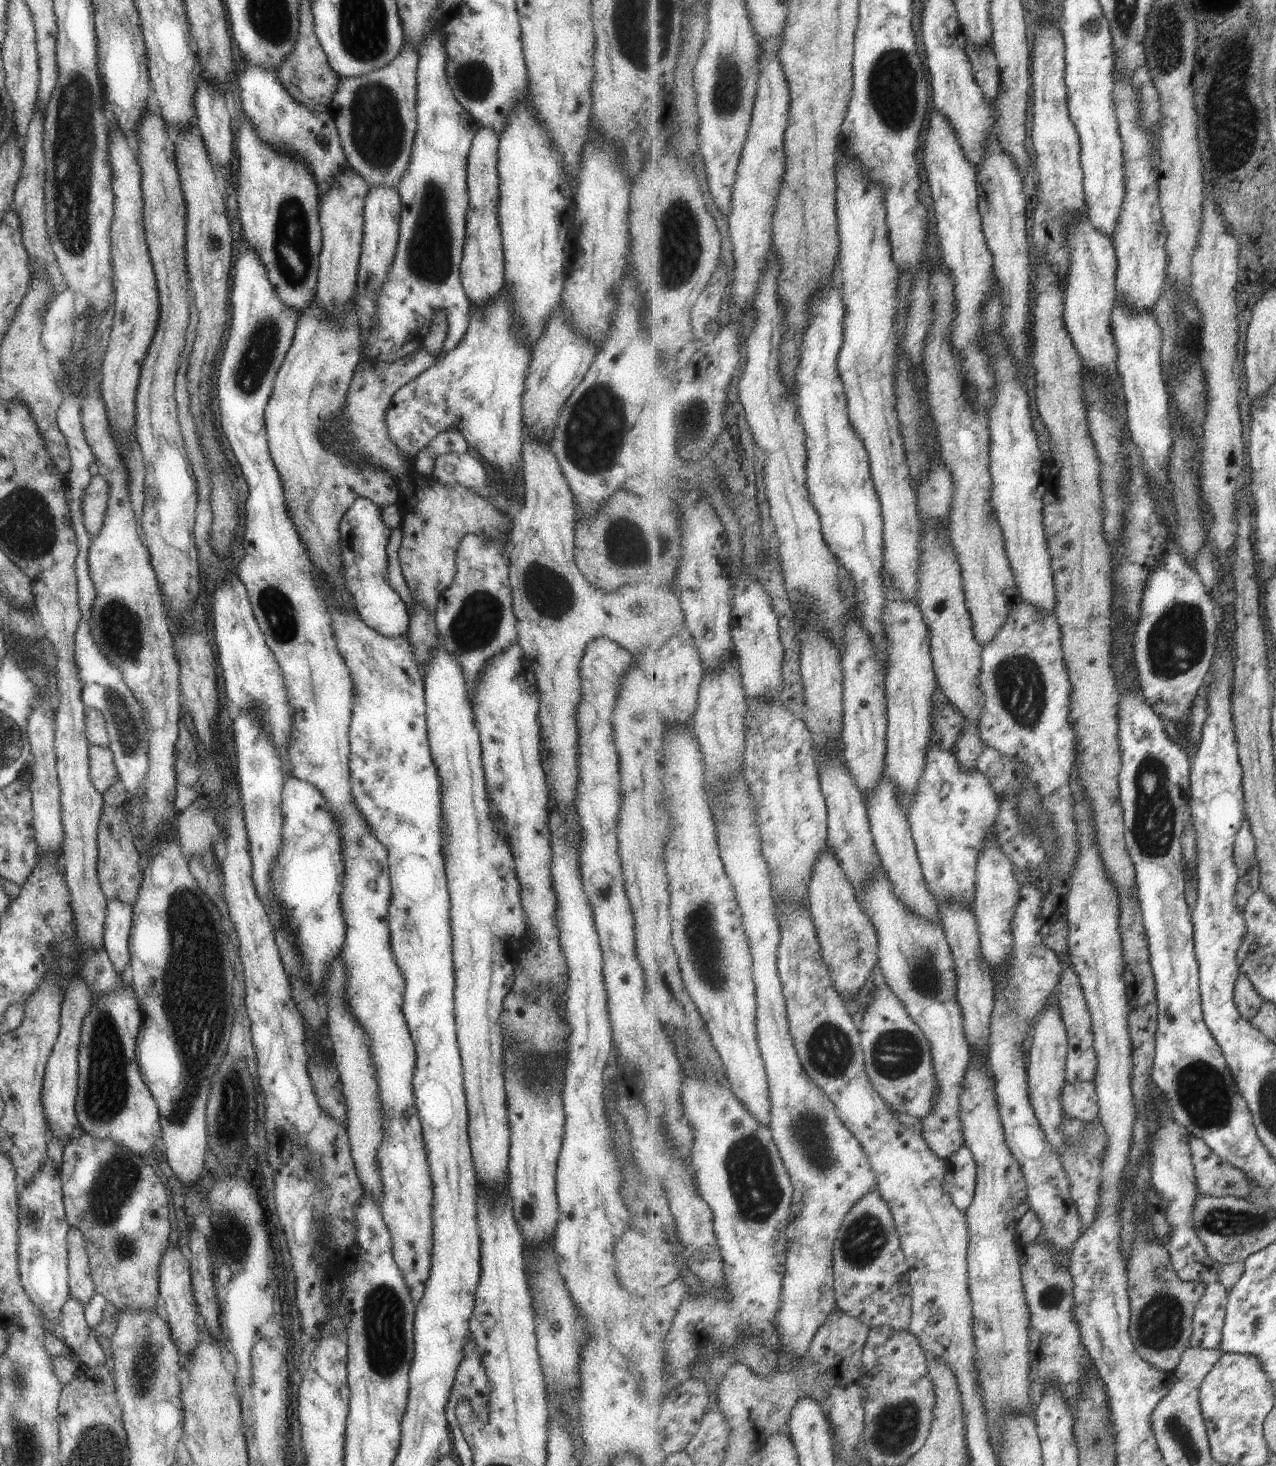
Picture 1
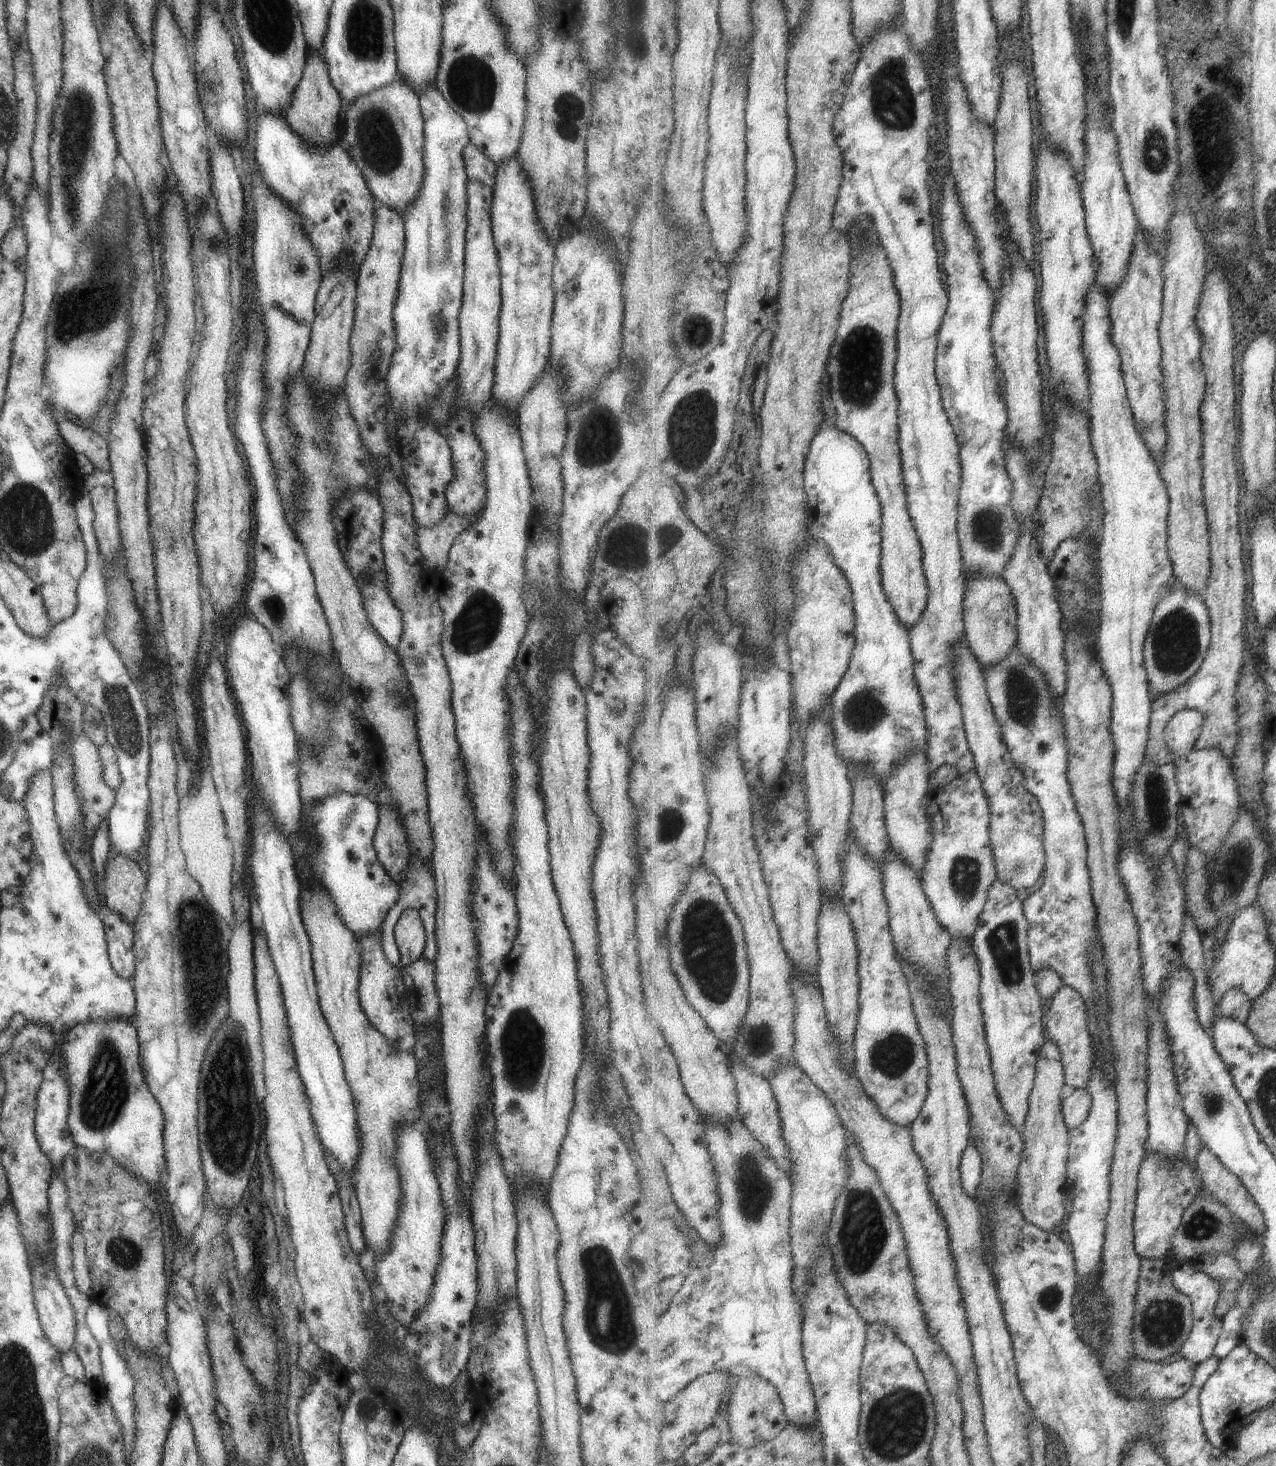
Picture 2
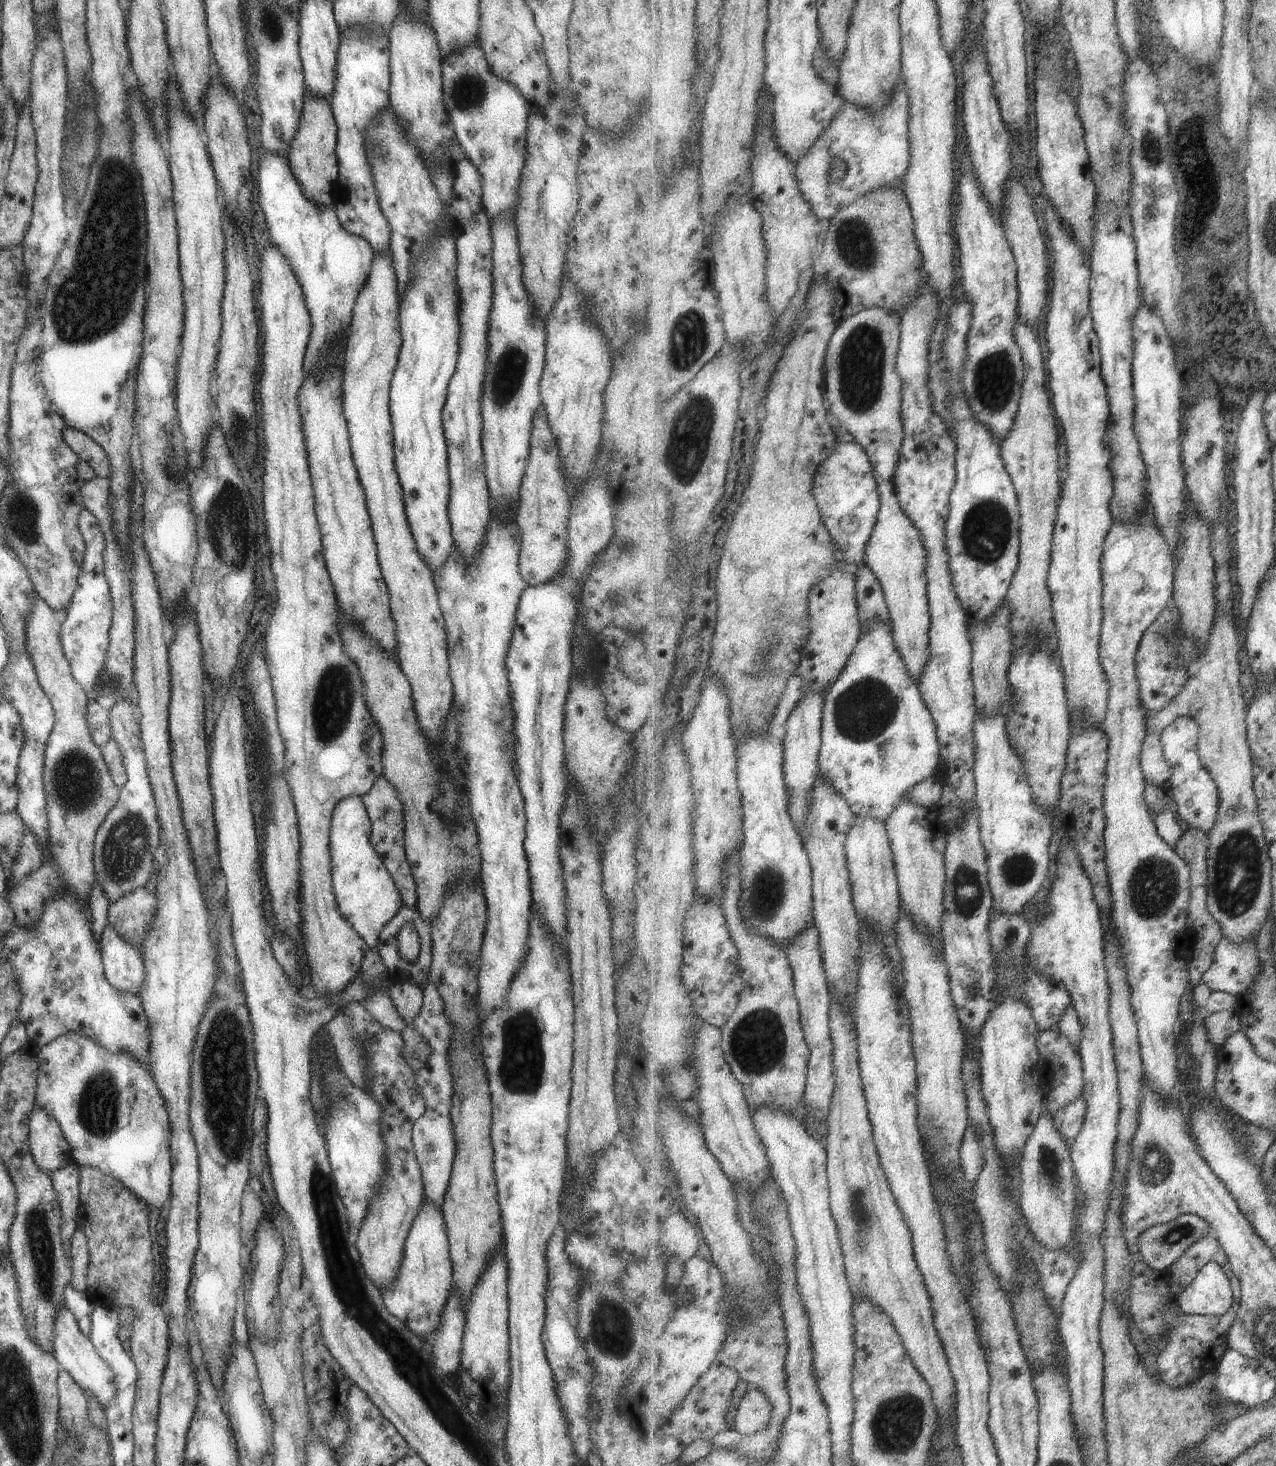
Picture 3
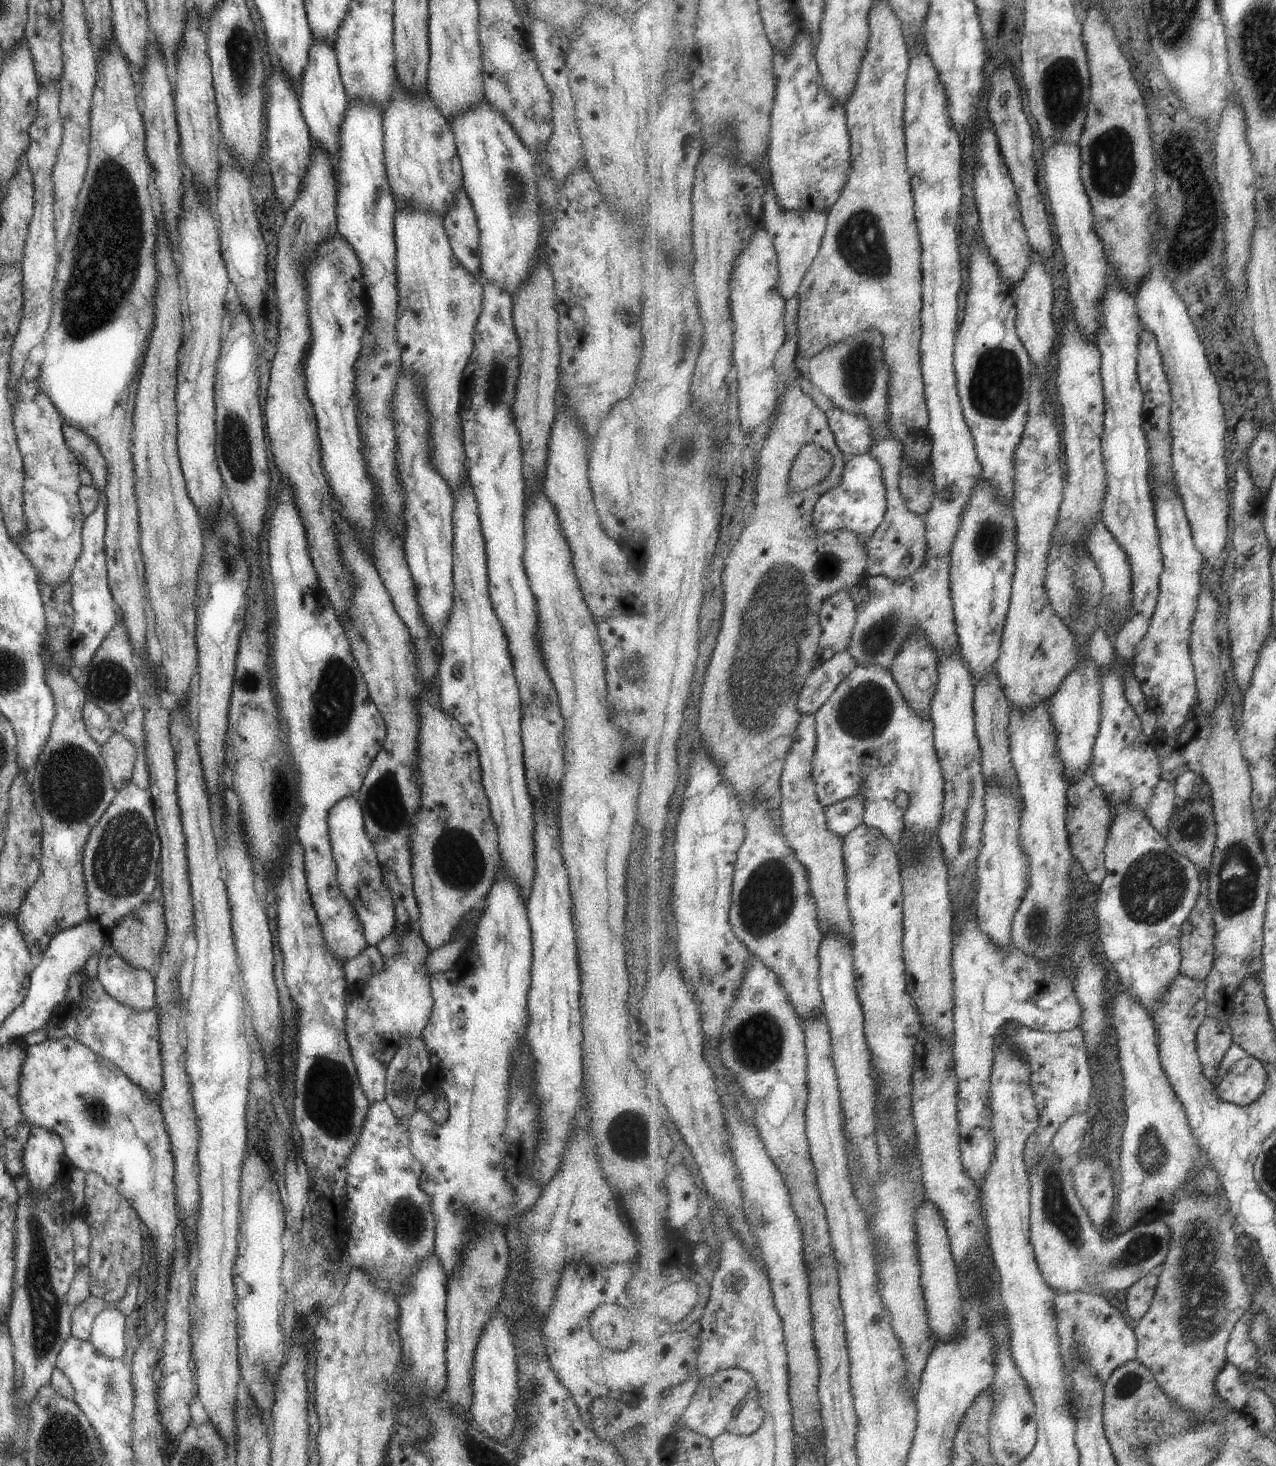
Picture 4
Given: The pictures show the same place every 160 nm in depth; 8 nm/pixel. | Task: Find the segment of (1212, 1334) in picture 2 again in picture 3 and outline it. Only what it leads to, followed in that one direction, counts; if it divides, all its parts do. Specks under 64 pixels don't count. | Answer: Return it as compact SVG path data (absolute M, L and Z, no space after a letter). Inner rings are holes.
M1209 1263L1199 1271L1196 1279L1190 1287L1182 1292L1178 1298L1178 1304L1183 1313L1188 1315L1224 1315L1229 1312L1234 1302L1234 1295L1232 1292L1232 1284L1219 1263Z

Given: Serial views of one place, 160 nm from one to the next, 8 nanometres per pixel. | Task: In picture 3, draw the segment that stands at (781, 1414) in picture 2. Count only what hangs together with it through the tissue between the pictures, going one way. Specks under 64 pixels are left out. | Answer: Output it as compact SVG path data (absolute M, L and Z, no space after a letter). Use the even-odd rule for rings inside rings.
M749 1387L742 1398L733 1428L743 1435L752 1435L769 1427L773 1405L767 1395L755 1387Z

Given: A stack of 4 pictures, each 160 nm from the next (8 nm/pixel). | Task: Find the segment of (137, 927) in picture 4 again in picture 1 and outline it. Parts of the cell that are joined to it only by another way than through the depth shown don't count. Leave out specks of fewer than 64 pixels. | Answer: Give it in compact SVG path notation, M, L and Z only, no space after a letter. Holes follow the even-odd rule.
M103 805L96 828L96 855L96 871L103 896L108 901L118 900L133 906L138 897L143 869L138 864L141 857L129 836L129 826L125 822L123 806Z

